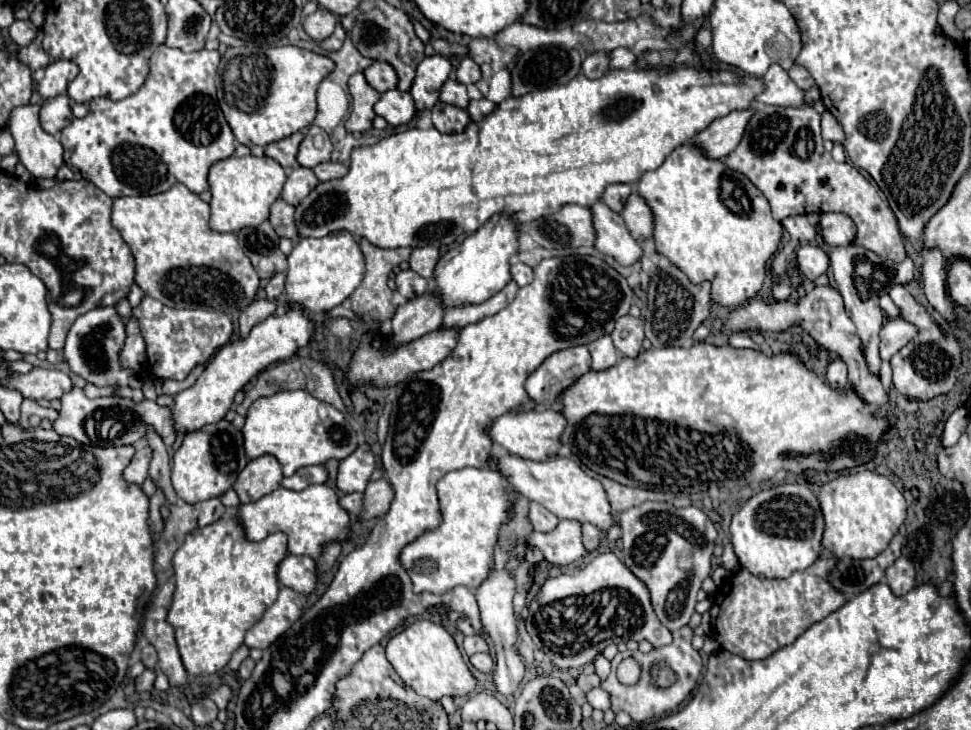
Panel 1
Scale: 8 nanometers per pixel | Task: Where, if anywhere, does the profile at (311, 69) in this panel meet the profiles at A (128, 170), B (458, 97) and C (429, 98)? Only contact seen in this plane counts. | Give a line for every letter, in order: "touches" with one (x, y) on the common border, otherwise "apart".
A: touches (218, 102)
B: apart
C: apart

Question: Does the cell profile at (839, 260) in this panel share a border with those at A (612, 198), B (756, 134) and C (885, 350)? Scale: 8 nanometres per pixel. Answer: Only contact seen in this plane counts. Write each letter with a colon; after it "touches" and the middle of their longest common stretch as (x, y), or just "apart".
A: apart
B: touches (878, 255)
C: touches (879, 341)

